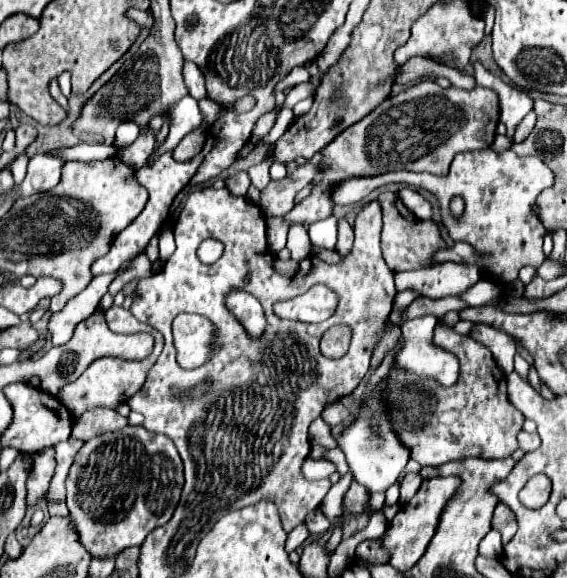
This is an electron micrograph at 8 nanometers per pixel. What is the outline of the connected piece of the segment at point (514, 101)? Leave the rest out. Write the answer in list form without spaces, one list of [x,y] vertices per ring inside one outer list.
[[[475,61],[473,67],[475,67],[475,81],[483,87],[491,87],[499,95],[499,99],[503,103],[499,107],[499,119],[507,127],[507,137],[513,143],[513,135],[515,135],[517,125],[533,109],[533,99],[529,97],[527,91],[517,89],[515,85],[505,83],[503,79],[491,75],[479,61]]]

